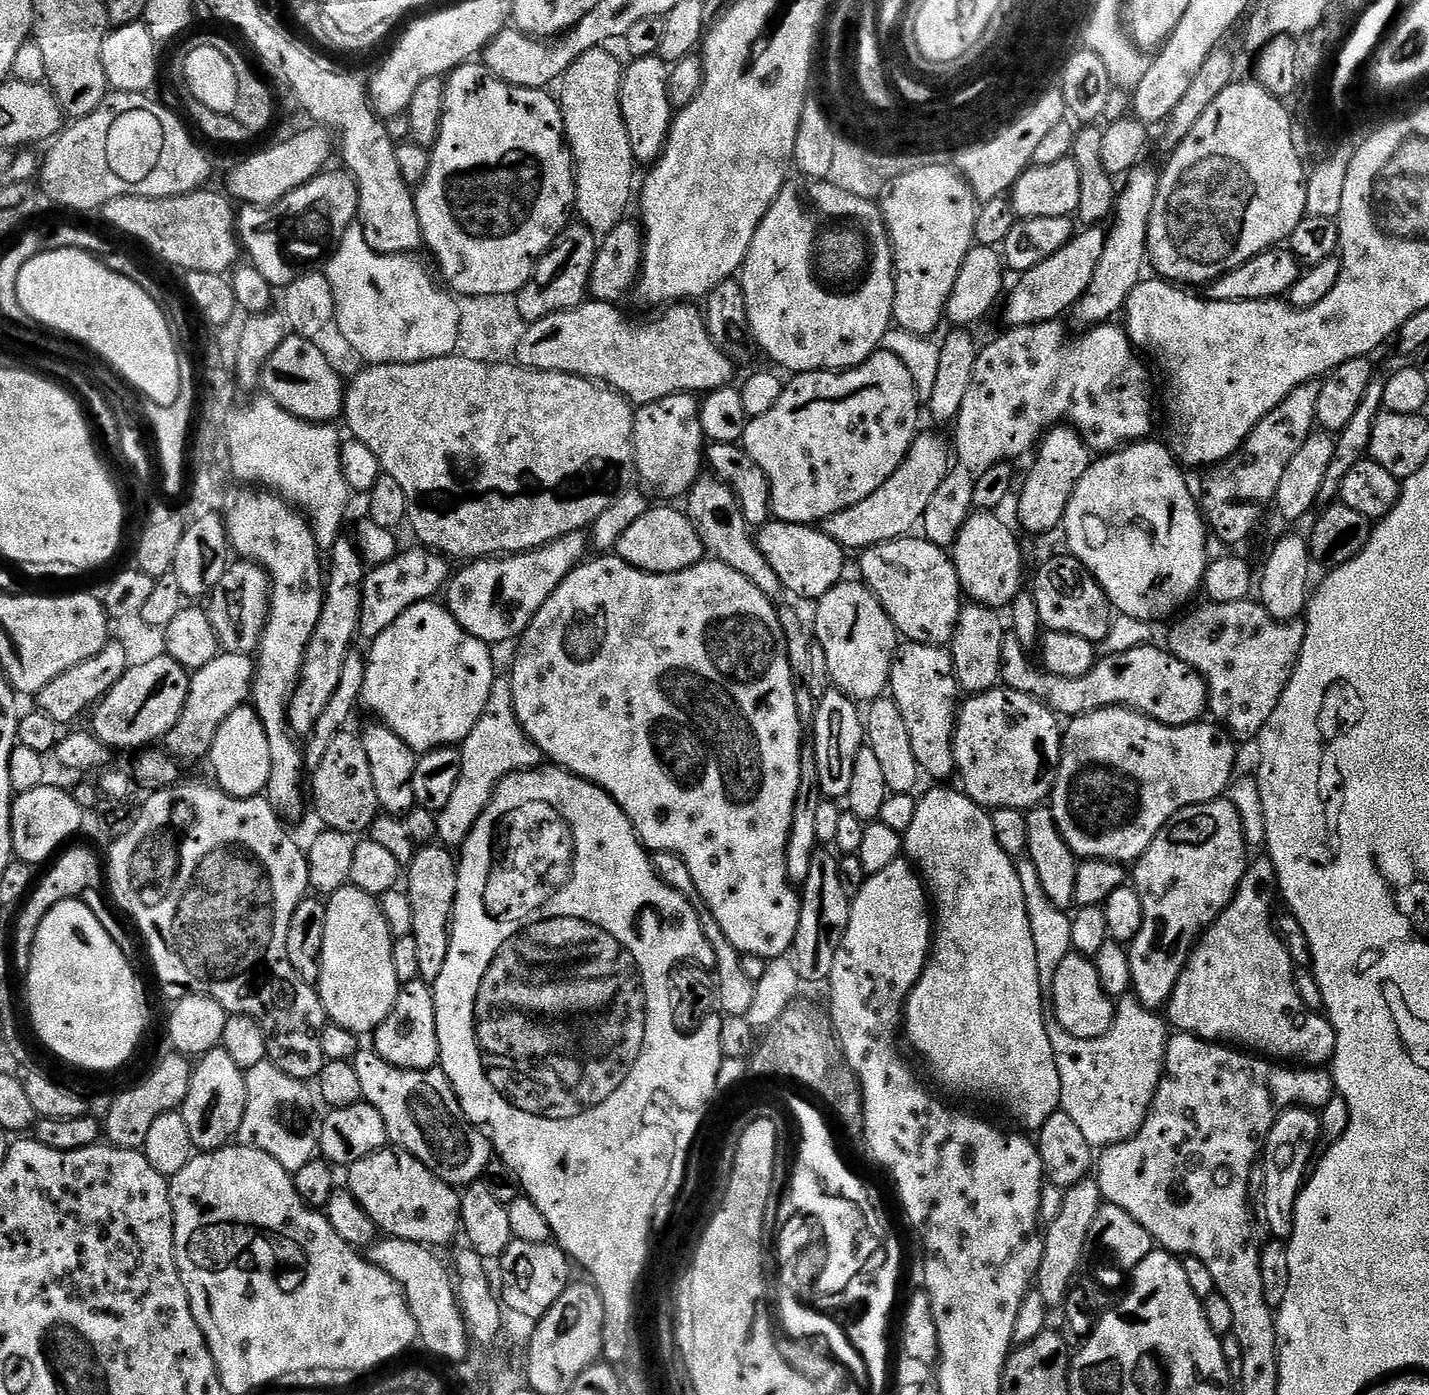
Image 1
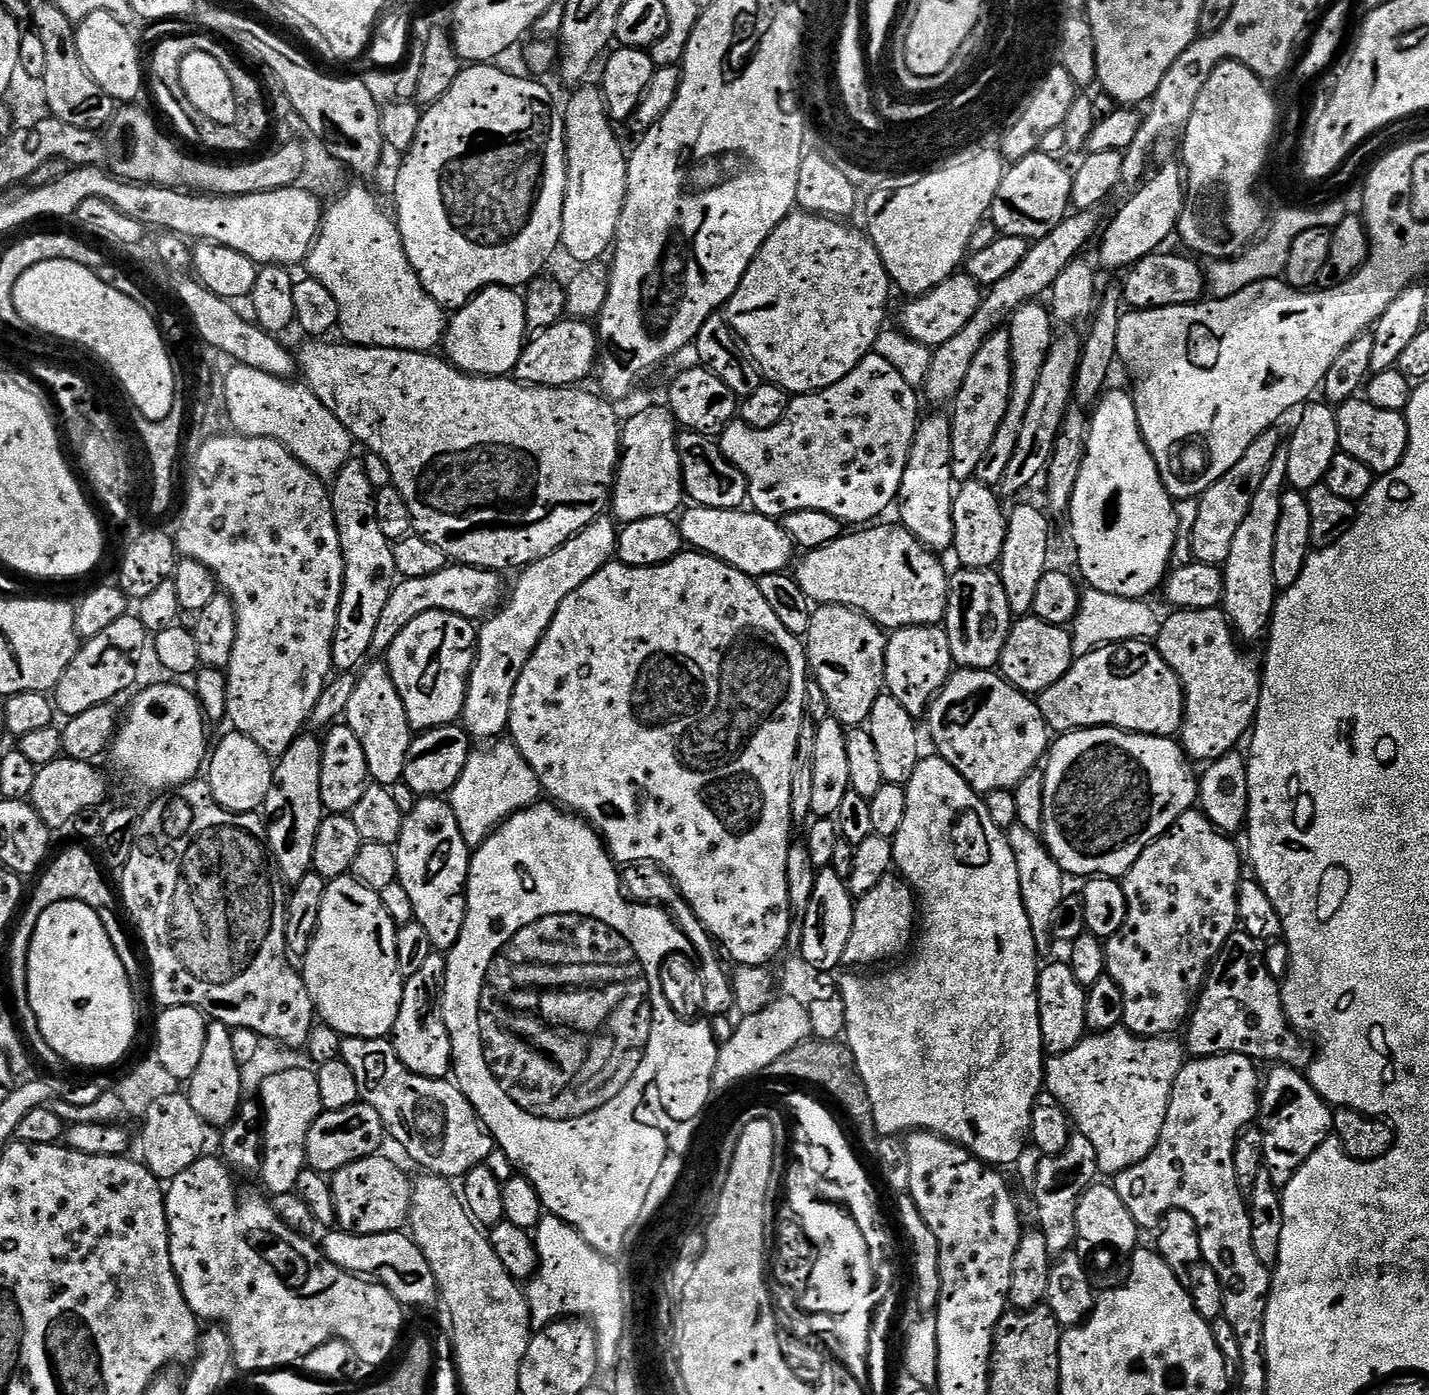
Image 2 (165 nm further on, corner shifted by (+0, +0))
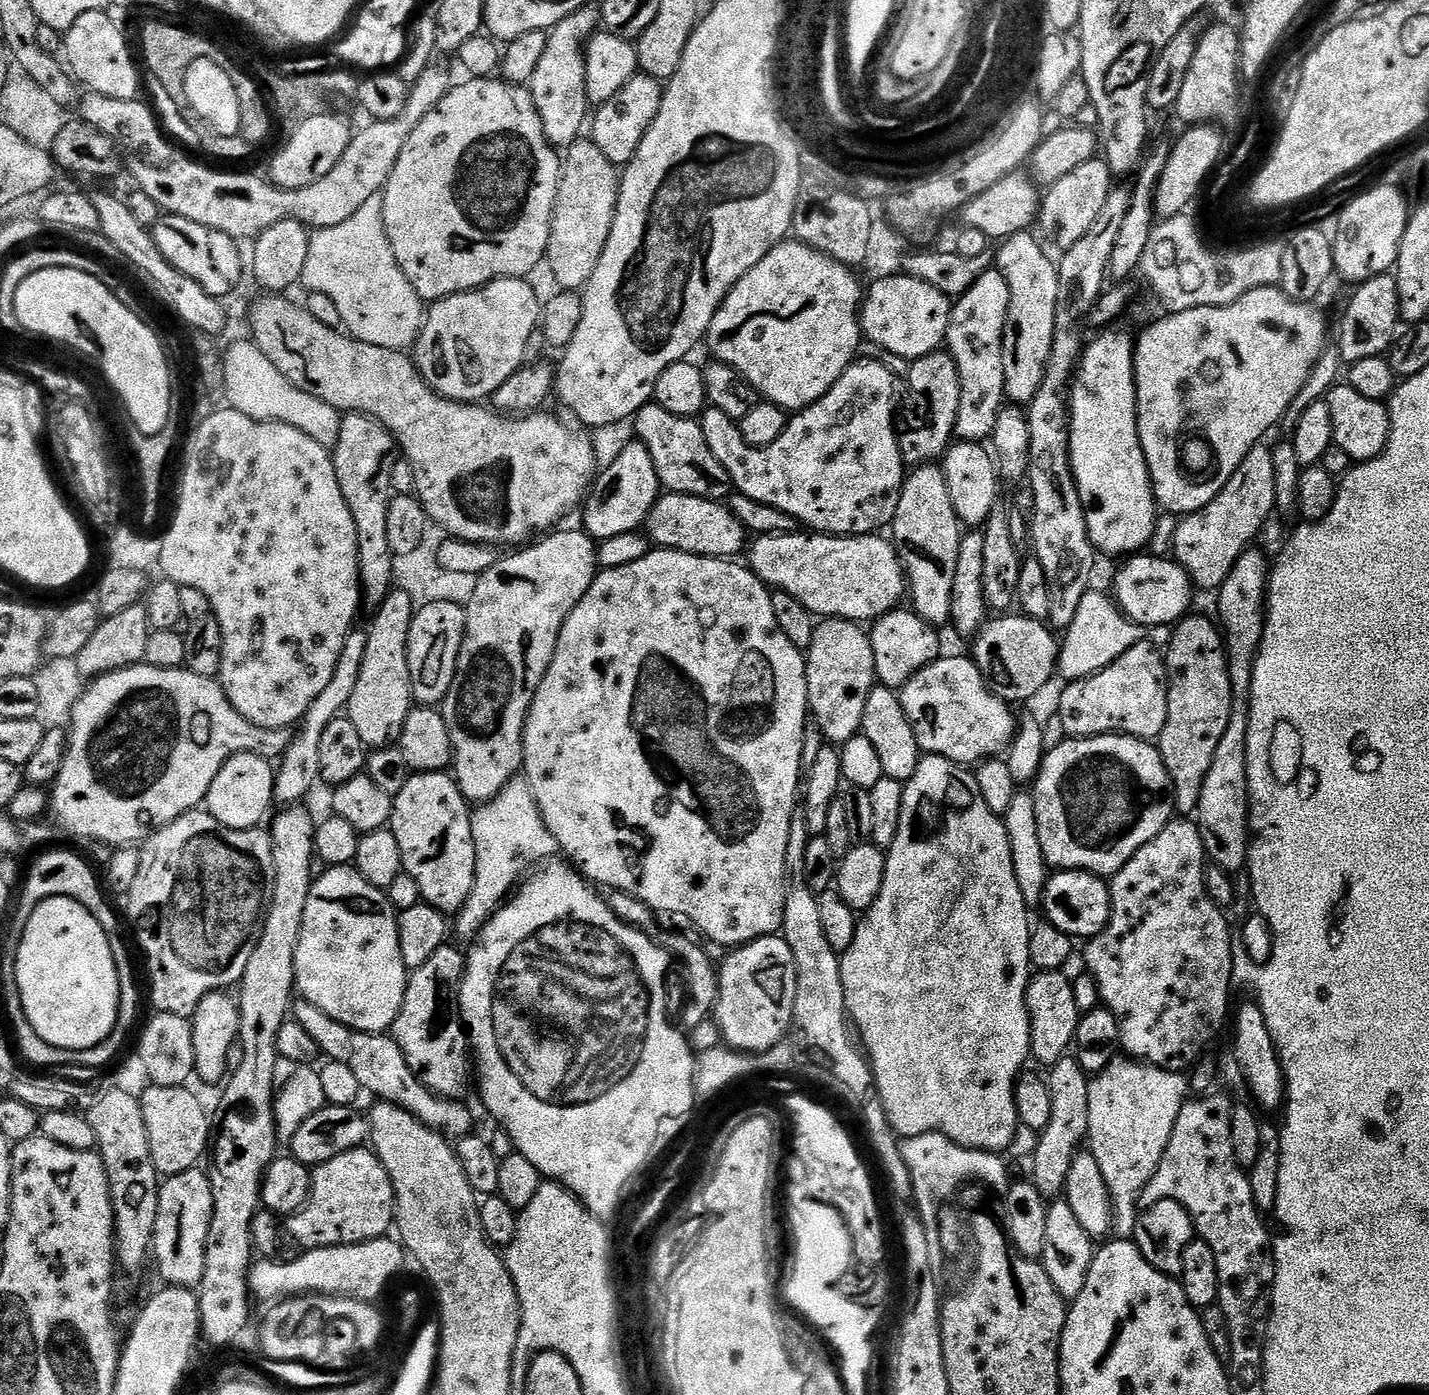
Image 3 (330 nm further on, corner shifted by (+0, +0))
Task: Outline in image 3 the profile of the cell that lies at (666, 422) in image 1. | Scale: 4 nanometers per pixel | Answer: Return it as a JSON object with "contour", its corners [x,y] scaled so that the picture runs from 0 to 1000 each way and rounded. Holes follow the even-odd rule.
{"contour":[[[442,317],[425,333],[425,336],[418,341],[414,351],[414,355],[411,356],[408,362],[409,367],[408,381],[411,381],[415,387],[419,389],[424,386],[430,386],[432,383],[446,381],[453,373],[455,366],[458,363],[459,359],[463,355],[463,348],[460,340],[458,337],[458,328],[455,328],[455,323],[447,317]]]}

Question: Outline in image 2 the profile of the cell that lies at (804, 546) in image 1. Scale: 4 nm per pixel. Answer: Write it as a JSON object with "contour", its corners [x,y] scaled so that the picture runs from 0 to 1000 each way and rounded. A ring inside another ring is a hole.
{"contour":[[[481,363],[474,373],[476,385],[482,394],[499,399],[527,414],[548,411],[555,404],[556,391],[548,375],[528,366],[502,366]]]}

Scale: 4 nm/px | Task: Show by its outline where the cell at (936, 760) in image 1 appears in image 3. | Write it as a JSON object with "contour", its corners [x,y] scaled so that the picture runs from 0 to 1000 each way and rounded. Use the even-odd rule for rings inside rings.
{"contour":[[[631,434],[626,439],[621,439],[610,448],[609,455],[612,466],[612,477],[613,478],[614,488],[618,492],[629,495],[642,480],[659,470],[658,456],[654,449],[646,444],[641,439]]]}

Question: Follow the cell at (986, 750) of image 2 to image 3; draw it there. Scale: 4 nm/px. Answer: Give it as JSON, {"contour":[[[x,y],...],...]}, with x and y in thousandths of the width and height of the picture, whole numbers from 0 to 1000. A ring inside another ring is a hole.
{"contour":[[[659,470],[654,475],[640,482],[637,489],[634,489],[633,492],[629,494],[628,498],[645,540],[659,542],[672,549],[683,549],[705,540],[712,523],[712,516],[710,513],[708,514],[709,508],[705,503],[698,500],[691,494],[682,472],[678,471],[677,473],[675,470]]]}

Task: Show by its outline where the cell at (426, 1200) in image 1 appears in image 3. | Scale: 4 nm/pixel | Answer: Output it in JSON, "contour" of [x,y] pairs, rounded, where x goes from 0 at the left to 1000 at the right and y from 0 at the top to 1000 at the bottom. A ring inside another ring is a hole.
{"contour":[[[253,822],[242,827],[237,827],[237,830],[231,830],[231,833],[220,835],[218,841],[218,852],[215,862],[200,875],[201,885],[202,883],[211,892],[211,895],[253,892],[272,885],[272,880],[274,881],[277,874],[277,854],[273,847],[273,842],[270,842],[270,836],[267,836],[267,833],[260,822]]]}

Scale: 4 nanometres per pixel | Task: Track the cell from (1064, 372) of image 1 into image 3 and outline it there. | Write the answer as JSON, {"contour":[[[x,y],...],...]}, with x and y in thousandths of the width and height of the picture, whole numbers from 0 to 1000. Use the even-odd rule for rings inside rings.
{"contour":[[[692,194],[676,208],[666,219],[665,234],[662,251],[668,257],[672,269],[672,285],[670,285],[670,300],[669,300],[668,315],[672,317],[685,318],[691,316],[697,308],[700,292],[703,292],[704,265],[701,265],[701,245],[704,237],[704,228],[707,222],[707,205],[704,205],[703,196],[699,194]]]}

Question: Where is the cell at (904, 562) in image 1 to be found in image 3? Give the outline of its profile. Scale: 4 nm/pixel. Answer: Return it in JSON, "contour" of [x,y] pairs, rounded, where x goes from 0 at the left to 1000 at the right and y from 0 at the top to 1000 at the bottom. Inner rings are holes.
{"contour":[[[552,383],[551,384],[529,384],[526,388],[525,392],[523,394],[522,401],[523,406],[526,407],[533,417],[537,419],[538,422],[549,424],[556,429],[558,429],[558,432],[561,432],[561,434],[564,434],[564,437],[568,439],[571,443],[582,443],[583,444],[598,444],[600,446],[612,446],[619,442],[621,439],[626,439],[631,435],[631,431],[634,427],[634,416],[633,415],[633,409],[630,405],[630,401],[627,396],[627,391],[624,386],[619,386],[616,383],[608,383],[607,384],[584,384],[582,383],[563,383],[565,384],[560,384],[561,383]]]}

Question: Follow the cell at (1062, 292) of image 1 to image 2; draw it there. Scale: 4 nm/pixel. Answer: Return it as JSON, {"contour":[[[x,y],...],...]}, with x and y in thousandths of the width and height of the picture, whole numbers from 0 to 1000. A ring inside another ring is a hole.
{"contour":[[[823,116],[815,117],[806,127],[805,126],[794,135],[796,138],[782,151],[781,156],[775,161],[775,164],[774,164],[774,161],[772,164],[773,170],[771,170],[772,166],[769,170],[769,172],[770,171],[770,186],[775,192],[789,194],[798,186],[808,181],[812,177],[811,175],[817,168],[821,168],[823,160],[826,158],[830,140],[830,126],[826,118]]]}

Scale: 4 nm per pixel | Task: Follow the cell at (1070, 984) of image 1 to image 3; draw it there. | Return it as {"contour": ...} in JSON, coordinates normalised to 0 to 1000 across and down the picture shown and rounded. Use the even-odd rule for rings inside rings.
{"contour":[[[726,696],[719,703],[719,729],[721,730],[721,747],[722,748],[723,761],[735,764],[748,756],[753,745],[754,733],[757,726],[752,718],[751,703],[745,700],[744,696]]]}

